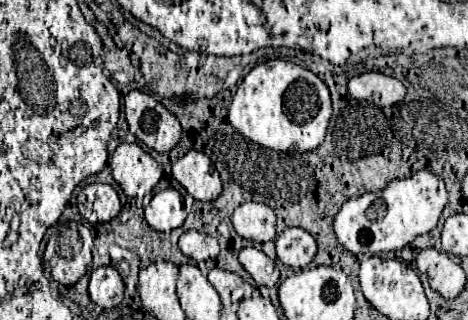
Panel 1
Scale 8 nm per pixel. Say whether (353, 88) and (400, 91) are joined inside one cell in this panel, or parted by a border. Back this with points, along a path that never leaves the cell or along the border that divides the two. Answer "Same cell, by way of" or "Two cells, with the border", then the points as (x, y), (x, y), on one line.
Same cell, by way of (383, 88)

